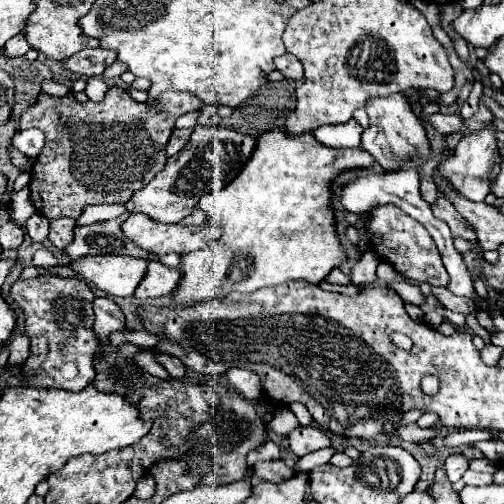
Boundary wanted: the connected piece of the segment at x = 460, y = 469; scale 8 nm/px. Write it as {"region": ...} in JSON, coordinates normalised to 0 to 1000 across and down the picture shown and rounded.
{"region":[[[901,899],[901,903],[893,903],[893,907],[881,915],[881,927],[885,927],[889,950],[901,958],[901,954],[909,954],[909,950],[921,942],[921,935],[929,931],[929,911],[925,911],[921,903],[913,903],[913,899]]]}

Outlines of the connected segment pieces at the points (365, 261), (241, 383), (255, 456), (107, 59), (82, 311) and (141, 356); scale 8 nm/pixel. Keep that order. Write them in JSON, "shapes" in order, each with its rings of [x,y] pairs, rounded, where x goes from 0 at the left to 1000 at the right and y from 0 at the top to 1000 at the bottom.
{"shapes":[[[[722,498],[722,506],[714,510],[714,518],[702,526],[698,534],[698,562],[710,565],[710,569],[726,569],[726,565],[738,565],[746,562],[746,530],[750,530],[750,514],[746,514],[746,502],[742,498]]],[[[456,732],[448,740],[452,760],[464,776],[472,776],[480,788],[488,788],[492,796],[508,796],[520,784],[520,768],[516,768],[516,748],[500,736],[488,732]]],[[[528,875],[512,891],[496,895],[492,899],[492,911],[488,911],[488,919],[492,919],[492,946],[500,942],[500,927],[504,927],[508,915],[540,915],[540,911],[556,911],[556,891],[540,875]]],[[[163,97],[159,105],[143,109],[139,117],[123,121],[131,137],[167,149],[167,153],[190,153],[202,149],[214,129],[230,121],[230,101],[218,97]]],[[[79,546],[71,554],[40,554],[24,565],[20,589],[52,625],[52,657],[60,665],[60,708],[48,720],[48,752],[63,768],[123,768],[131,776],[163,776],[183,760],[187,696],[198,685],[183,649],[187,581],[167,554],[127,554],[115,546]]],[[[278,692],[278,696],[266,704],[266,720],[270,720],[270,728],[278,728],[282,736],[290,736],[290,740],[298,740],[298,744],[310,744],[310,748],[317,748],[317,752],[333,752],[333,748],[337,748],[333,736],[306,712],[306,704],[302,704],[298,692]]]]}

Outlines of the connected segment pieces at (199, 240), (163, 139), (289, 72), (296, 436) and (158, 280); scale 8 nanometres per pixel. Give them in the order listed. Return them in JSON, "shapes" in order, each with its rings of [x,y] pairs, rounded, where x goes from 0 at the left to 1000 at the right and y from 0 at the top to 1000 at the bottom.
{"shapes":[[[[258,427],[242,442],[246,466],[266,478],[274,490],[290,498],[306,498],[313,506],[353,502],[369,506],[377,498],[405,494],[417,478],[437,470],[437,454],[401,446],[325,446],[317,438],[298,435],[294,427]]],[[[222,173],[210,185],[210,196],[198,204],[187,200],[155,204],[143,188],[99,192],[91,185],[79,185],[71,192],[71,204],[56,212],[40,232],[40,256],[71,252],[91,268],[91,288],[63,331],[60,391],[67,411],[91,435],[103,438],[119,431],[151,435],[163,427],[171,407],[198,407],[198,403],[246,407],[278,371],[290,371],[290,363],[298,363],[325,335],[333,319],[329,284],[345,260],[345,240],[373,220],[401,216],[401,200],[377,185],[329,181],[325,188],[317,188],[317,212],[325,220],[310,224],[298,208],[270,204],[238,173]]],[[[567,105],[567,109],[560,109],[560,113],[548,113],[544,125],[548,125],[548,137],[552,137],[563,153],[571,153],[571,157],[599,157],[599,153],[603,153],[599,125],[595,125],[583,109],[575,109],[575,105]]],[[[611,843],[611,847],[591,847],[583,851],[575,863],[571,863],[571,883],[575,891],[591,903],[591,907],[603,907],[607,899],[619,899],[627,891],[639,891],[639,887],[655,887],[659,875],[655,875],[655,863],[635,851],[635,847],[623,847],[623,843]]],[[[313,518],[294,522],[294,542],[270,573],[274,593],[306,593],[341,585],[357,562],[357,534],[337,534]]]]}

